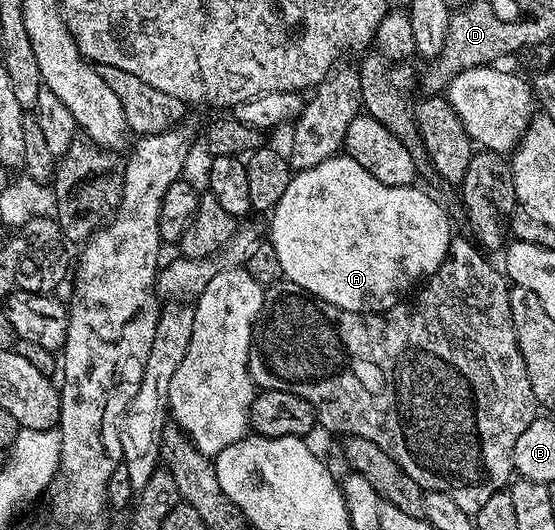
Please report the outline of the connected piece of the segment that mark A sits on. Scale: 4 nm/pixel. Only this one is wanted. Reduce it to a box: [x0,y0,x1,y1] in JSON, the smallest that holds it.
[268,154,450,313]

